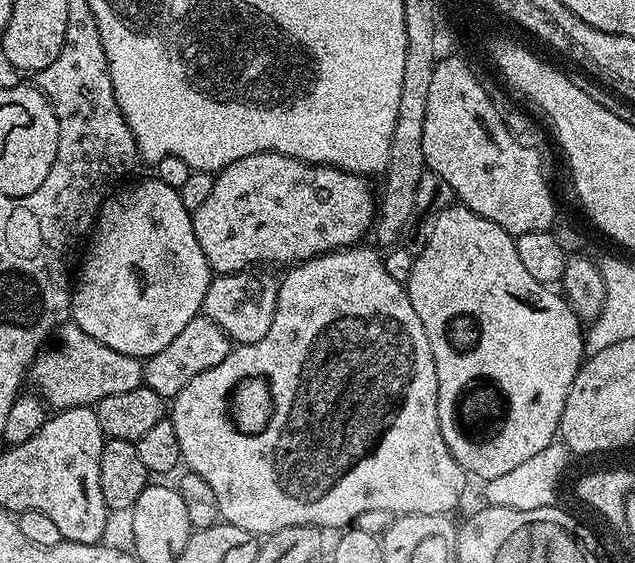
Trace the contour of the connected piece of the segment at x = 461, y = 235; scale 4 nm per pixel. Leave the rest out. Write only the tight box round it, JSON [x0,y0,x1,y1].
[407,206,586,482]

